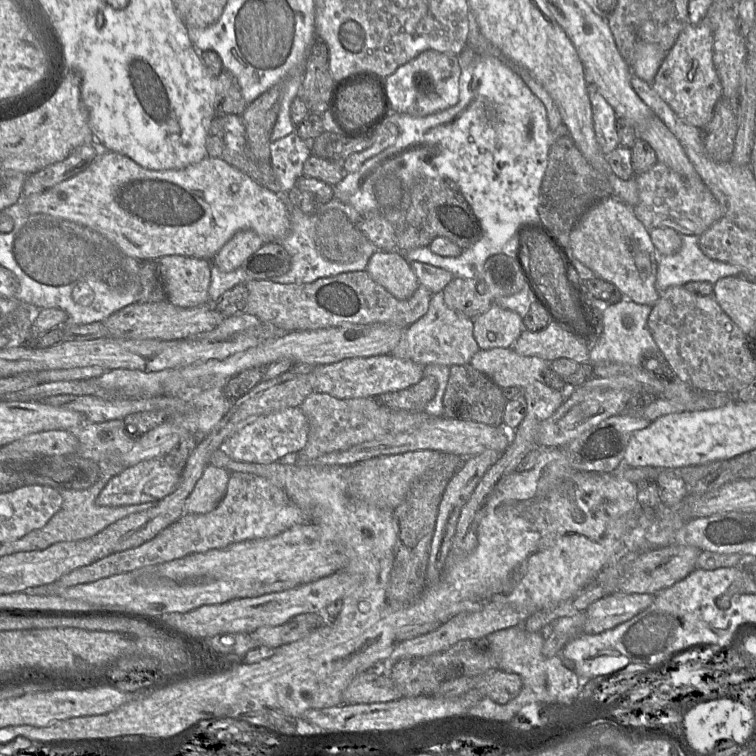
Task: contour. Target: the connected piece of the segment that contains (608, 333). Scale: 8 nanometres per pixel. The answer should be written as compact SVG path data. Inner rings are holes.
M622 299L620 302L603 307L602 333L593 341L590 341L589 363L592 365L615 362L631 366L639 366L648 352L659 351L649 331L647 321L652 311L651 305L637 304L630 299Z

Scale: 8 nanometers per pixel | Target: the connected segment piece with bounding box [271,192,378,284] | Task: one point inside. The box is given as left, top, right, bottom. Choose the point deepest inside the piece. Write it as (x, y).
(328, 242)

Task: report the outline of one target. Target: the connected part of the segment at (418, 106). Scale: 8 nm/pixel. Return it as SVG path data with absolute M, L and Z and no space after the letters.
M426 50L386 77L391 111L424 117L454 106L459 100L461 67L459 55Z

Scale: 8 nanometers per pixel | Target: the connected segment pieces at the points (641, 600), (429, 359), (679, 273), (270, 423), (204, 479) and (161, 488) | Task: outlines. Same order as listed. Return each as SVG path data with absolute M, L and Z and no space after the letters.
M612 593L585 611L584 635L596 635L625 623L647 609L654 601L651 594Z
M440 291L432 294L426 314L404 329L399 343L390 354L422 366L436 364L451 367L470 364L479 350L473 335L473 319L450 309Z
M681 236L682 246L677 253L660 255L657 252L655 286L659 293L692 281L714 285L721 278L741 275L735 266L708 258L699 247L699 236Z
M300 407L288 408L253 419L225 442L229 456L241 462L271 464L290 453L300 453L307 445L309 424Z
M208 465L185 501L185 513L206 514L213 511L224 497L231 472Z
M164 458L142 461L113 476L97 497L97 504L101 506L126 506L159 502L176 489L181 474L181 471L170 466Z

